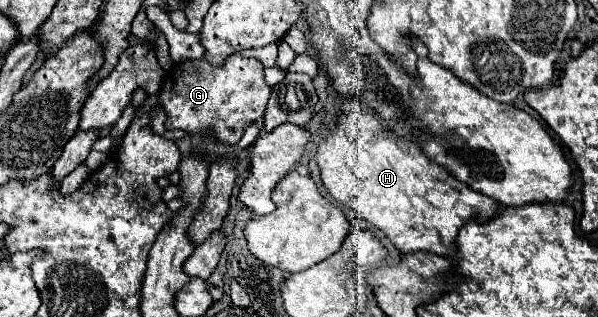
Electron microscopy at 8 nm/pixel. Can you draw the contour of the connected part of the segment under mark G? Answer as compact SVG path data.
M232 55L222 67L210 65L202 57L177 63L164 75L158 99L168 115L166 129L184 129L190 135L214 131L220 143L236 145L248 125L264 115L270 87L264 81L264 67L258 59Z

